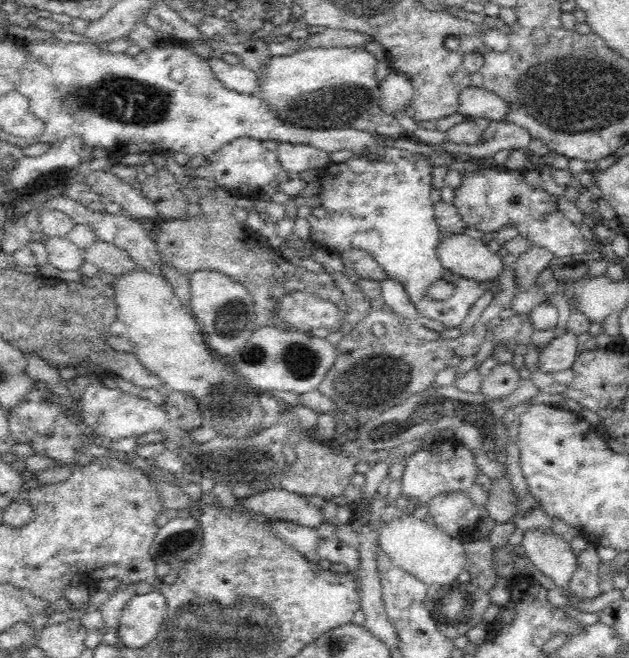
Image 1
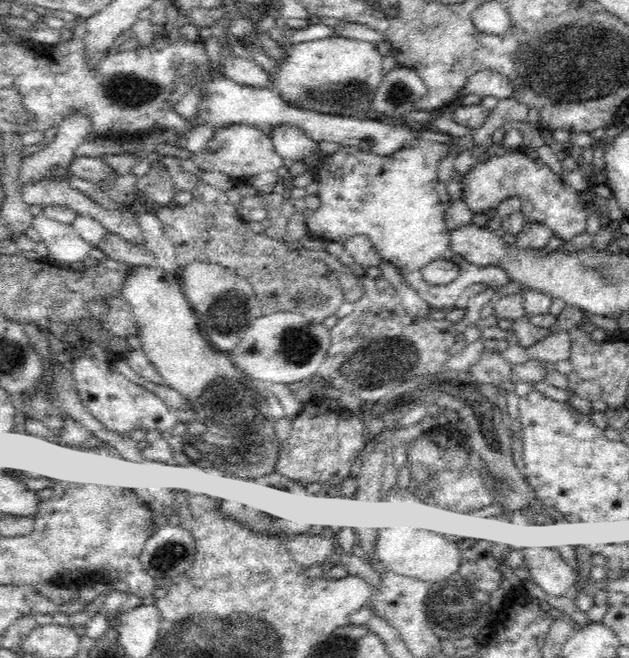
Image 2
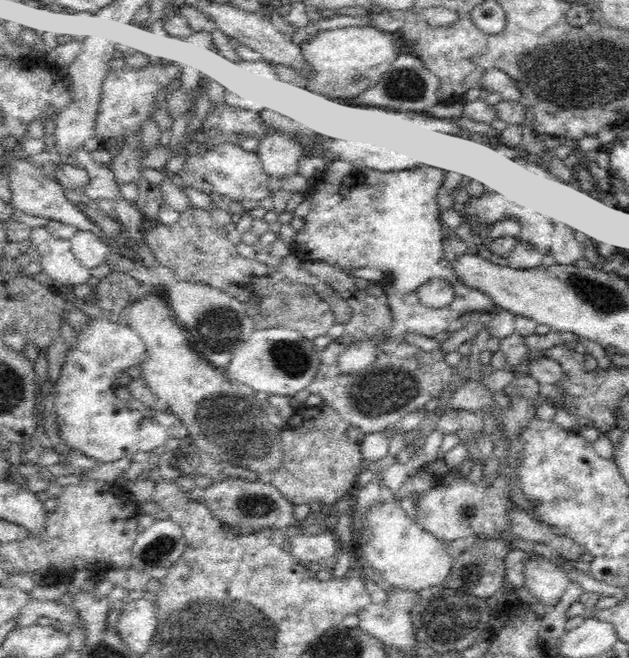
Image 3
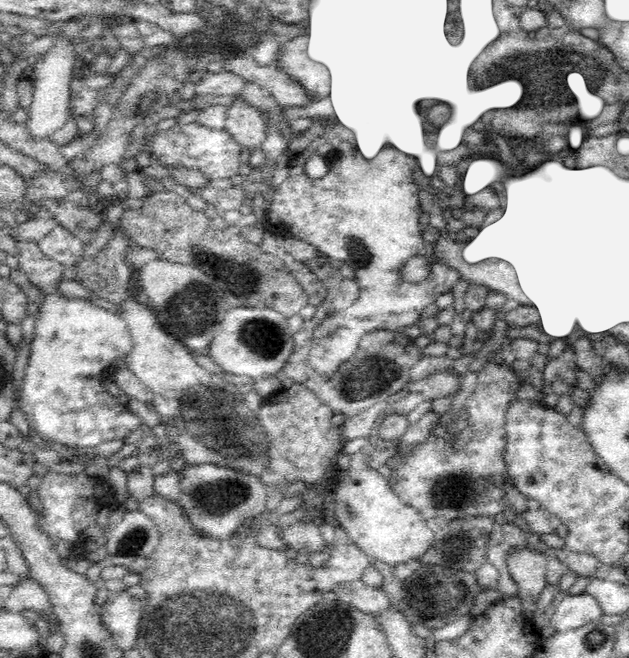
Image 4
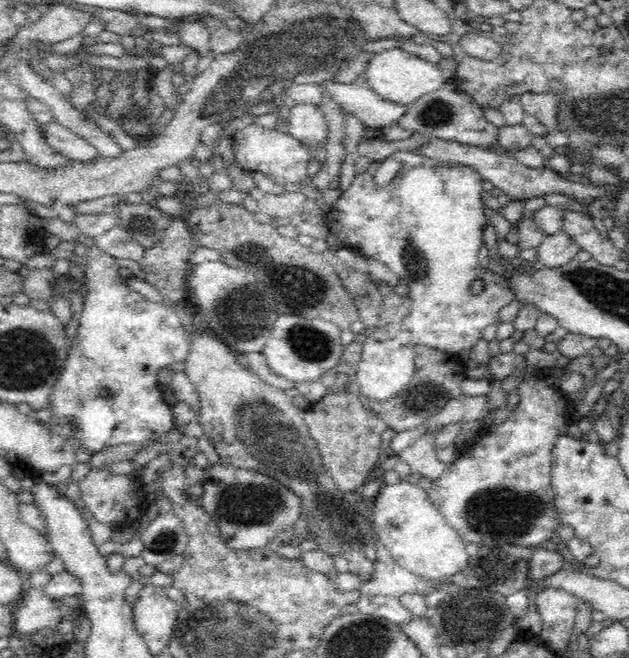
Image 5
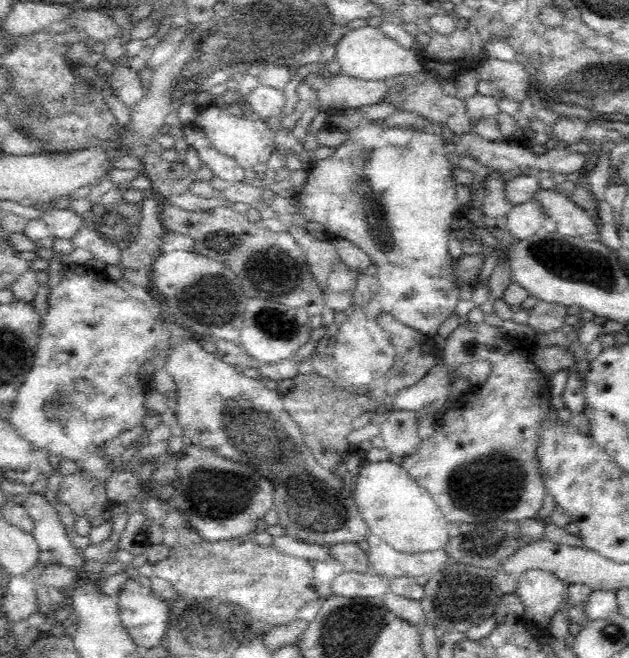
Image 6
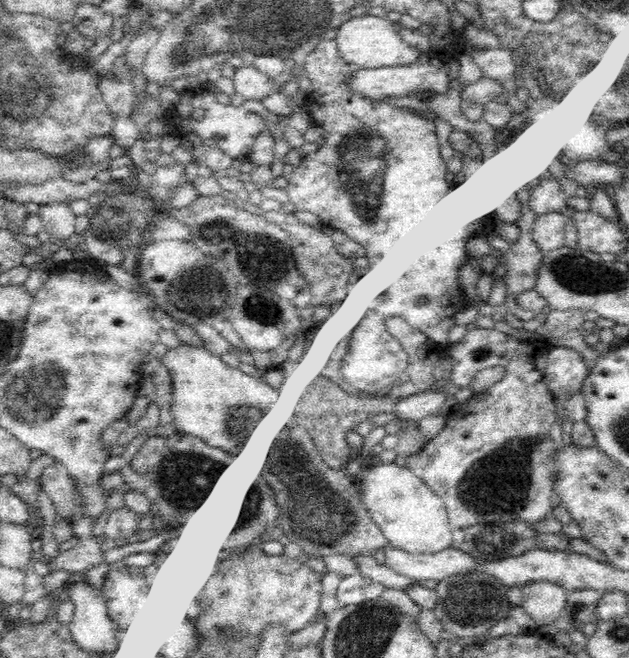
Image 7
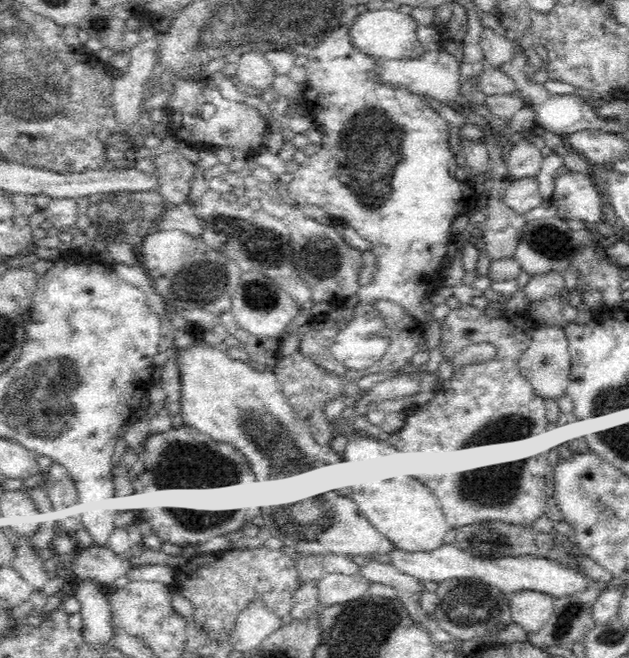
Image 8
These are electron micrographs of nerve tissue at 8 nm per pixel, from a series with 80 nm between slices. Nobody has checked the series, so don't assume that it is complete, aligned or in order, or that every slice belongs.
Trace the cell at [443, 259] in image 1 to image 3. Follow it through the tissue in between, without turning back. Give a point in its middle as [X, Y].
[599, 307]

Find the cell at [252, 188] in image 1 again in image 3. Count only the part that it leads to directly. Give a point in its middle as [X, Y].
[230, 170]

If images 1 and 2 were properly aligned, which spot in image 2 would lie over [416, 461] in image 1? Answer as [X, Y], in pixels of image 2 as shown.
[418, 442]

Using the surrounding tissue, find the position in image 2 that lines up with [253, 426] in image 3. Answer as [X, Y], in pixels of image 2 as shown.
[256, 414]

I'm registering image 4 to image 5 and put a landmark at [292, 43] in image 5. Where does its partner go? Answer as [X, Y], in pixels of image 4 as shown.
[216, 33]

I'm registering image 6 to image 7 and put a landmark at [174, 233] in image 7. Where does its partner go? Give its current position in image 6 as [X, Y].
[181, 239]

